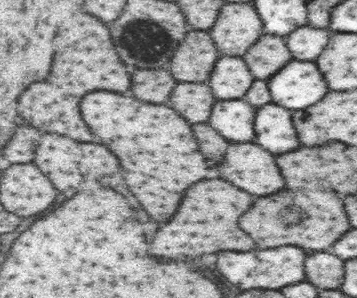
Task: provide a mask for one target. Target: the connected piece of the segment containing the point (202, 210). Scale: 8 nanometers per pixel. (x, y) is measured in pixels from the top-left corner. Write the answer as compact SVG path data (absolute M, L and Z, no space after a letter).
M201 180L185 192L177 214L157 230L153 242L149 244L149 250L153 256L171 260L185 256L203 256L221 250L249 252L255 248L255 244L239 228L239 216L245 214L251 204L251 196L245 190L229 184L227 180Z

